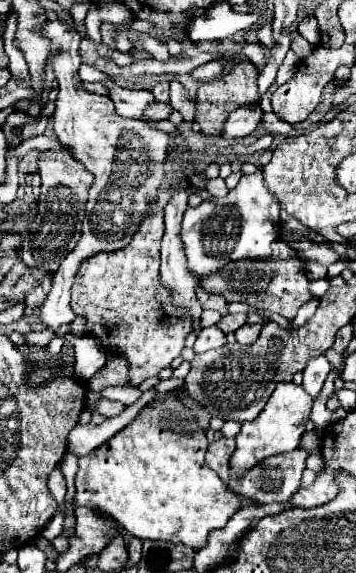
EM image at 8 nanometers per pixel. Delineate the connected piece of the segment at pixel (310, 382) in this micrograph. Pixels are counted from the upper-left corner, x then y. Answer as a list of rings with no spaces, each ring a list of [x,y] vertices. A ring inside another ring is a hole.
[[[314,357],[306,363],[304,367],[304,381],[302,381],[302,387],[306,389],[306,393],[310,393],[312,397],[316,397],[324,385],[324,379],[326,375],[330,373],[330,363],[324,359],[324,357]]]

